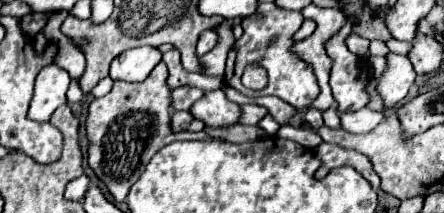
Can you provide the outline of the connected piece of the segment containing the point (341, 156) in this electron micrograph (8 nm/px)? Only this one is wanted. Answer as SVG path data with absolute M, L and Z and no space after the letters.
M322 143L314 149L316 157L322 161L324 167L334 169L334 167L342 167L342 165L350 165L354 167L364 179L370 181L373 189L379 189L380 178L374 171L372 164L368 161L368 157L354 150L344 149L340 145L332 145L332 143Z

